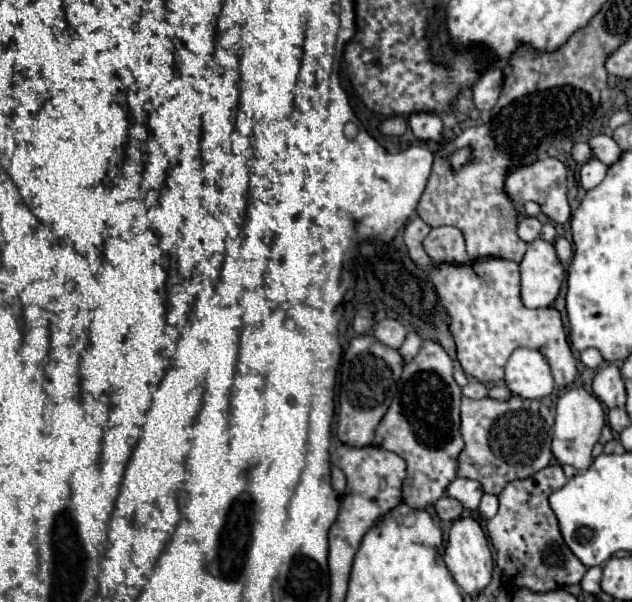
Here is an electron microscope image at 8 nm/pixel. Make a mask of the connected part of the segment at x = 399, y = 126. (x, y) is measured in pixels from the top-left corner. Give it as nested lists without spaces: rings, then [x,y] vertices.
[[[389,117],[381,123],[381,131],[385,135],[403,135],[407,129],[407,121],[403,117]]]

